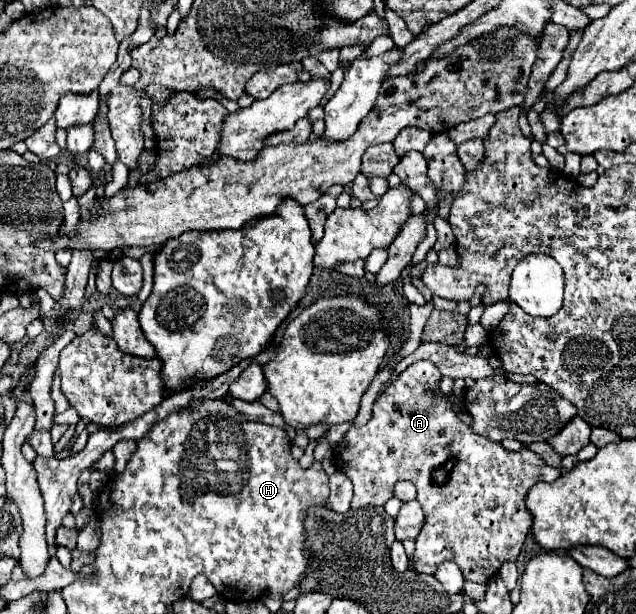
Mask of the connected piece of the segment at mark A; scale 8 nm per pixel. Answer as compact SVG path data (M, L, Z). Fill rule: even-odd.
M420 360L408 366L392 384L384 388L384 392L374 402L374 414L370 422L362 428L352 426L344 436L346 446L340 454L336 454L334 464L338 472L346 474L354 482L354 498L352 508L362 506L384 506L386 500L392 498L392 488L402 478L414 478L414 486L418 490L418 502L422 504L426 524L416 538L416 552L414 552L414 566L420 574L434 574L436 566L444 560L452 560L458 564L466 580L486 584L506 560L516 560L520 548L530 532L532 514L526 508L526 494L536 482L552 482L556 480L562 470L546 464L536 452L520 450L508 452L498 442L492 442L484 436L472 432L456 412L452 410L450 396L442 394L438 382L442 374L436 366L428 360ZM448 458L454 460L454 468L450 474L450 482L446 486L436 486L432 482L432 470L442 466Z

